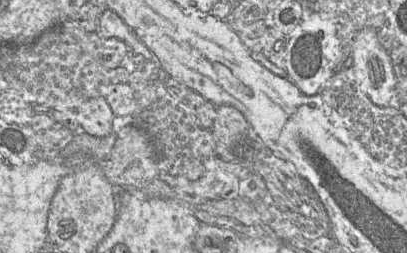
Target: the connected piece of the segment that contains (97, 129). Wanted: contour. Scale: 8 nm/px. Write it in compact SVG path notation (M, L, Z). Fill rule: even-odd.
M104 97L91 98L76 110L80 130L97 137L105 137L112 132L118 134L121 125L129 123L127 120L117 120Z

